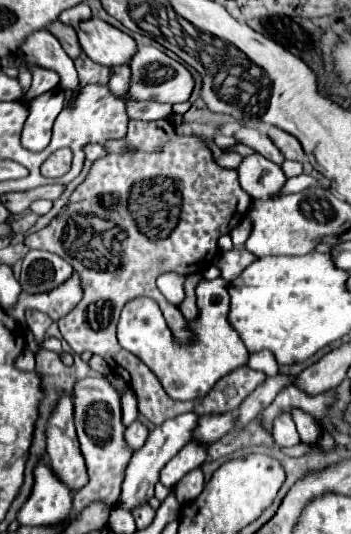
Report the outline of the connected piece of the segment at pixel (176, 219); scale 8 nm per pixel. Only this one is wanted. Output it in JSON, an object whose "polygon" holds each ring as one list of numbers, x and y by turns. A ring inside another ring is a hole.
{"polygon":[[129,120,127,138,107,142,105,146,109,156,93,162,87,180,75,190,75,202,69,202,47,228,23,240,27,248,47,250,65,258,83,280,83,300,59,320,61,336,77,354,93,350,93,354,99,354,109,364,111,372,123,376,139,398,139,412,155,426,185,412,197,412,199,416,235,412,241,402,263,384,263,372,251,370,245,364,221,378,204,398,175,402,167,396,157,376,137,356,119,346,115,328,125,302,137,296,149,296,161,306,175,340,187,344,193,338,189,322,177,306,163,298,155,280,165,272,199,274,211,266,219,252,219,236,229,234,237,226,237,220,247,214,251,198,239,186,235,170,219,168,213,162,211,150,201,136,177,136,169,120],[123,146,135,146,137,152,121,154],[147,178,149,182,145,182],[131,188,133,198,151,198,151,202,137,200,131,210]]}

